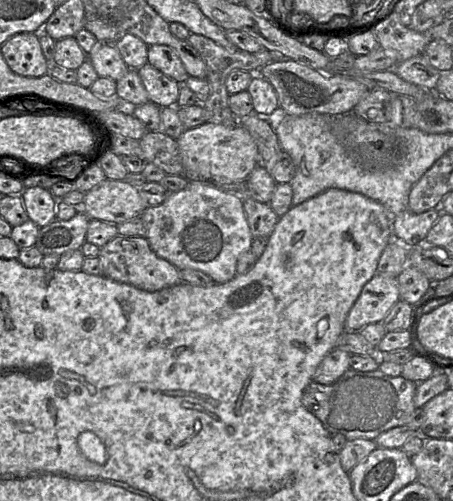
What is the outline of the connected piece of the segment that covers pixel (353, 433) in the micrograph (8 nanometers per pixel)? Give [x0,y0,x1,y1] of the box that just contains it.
[302,369,419,440]

